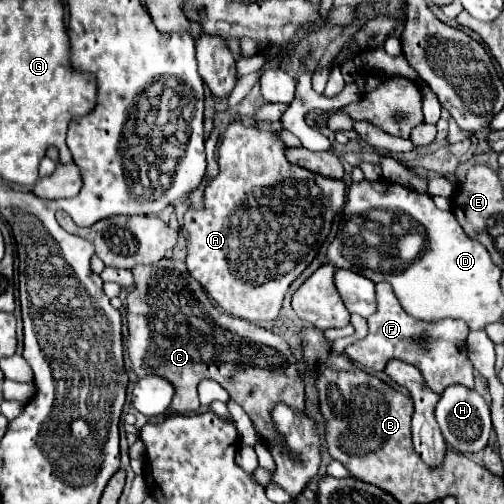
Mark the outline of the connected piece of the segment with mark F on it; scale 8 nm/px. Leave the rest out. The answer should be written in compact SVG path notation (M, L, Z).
M377 283L377 313L369 319L369 335L345 349L351 361L361 367L383 371L391 359L401 359L421 369L427 385L441 395L445 387L453 383L461 383L465 387L473 387L473 365L465 351L467 339L467 323L459 319L441 319L437 323L423 323L405 313L399 305L397 297L389 283Z

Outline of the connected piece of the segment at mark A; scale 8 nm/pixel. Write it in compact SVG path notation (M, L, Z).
M233 121L227 125L225 133L221 135L221 141L219 141L219 151L217 151L217 161L219 161L219 175L209 183L209 187L205 189L205 209L201 211L187 211L185 213L185 221L183 221L183 229L187 231L187 257L185 257L185 263L187 263L187 269L189 273L203 285L203 289L229 313L229 315L235 315L235 317L241 317L241 319L247 319L247 321L273 321L277 315L279 315L279 309L281 309L281 303L283 303L283 295L285 291L289 289L291 281L295 277L299 277L305 267L313 261L313 257L317 255L319 247L323 245L323 241L327 239L329 231L331 231L331 223L333 223L333 217L341 211L341 207L345 205L345 185L343 181L333 181L333 179L327 179L327 177L321 177L321 175L315 175L307 169L301 169L297 165L291 165L285 157L285 151L283 151L283 141L277 133L273 131L259 131L257 127L245 127L241 125L239 121Z

